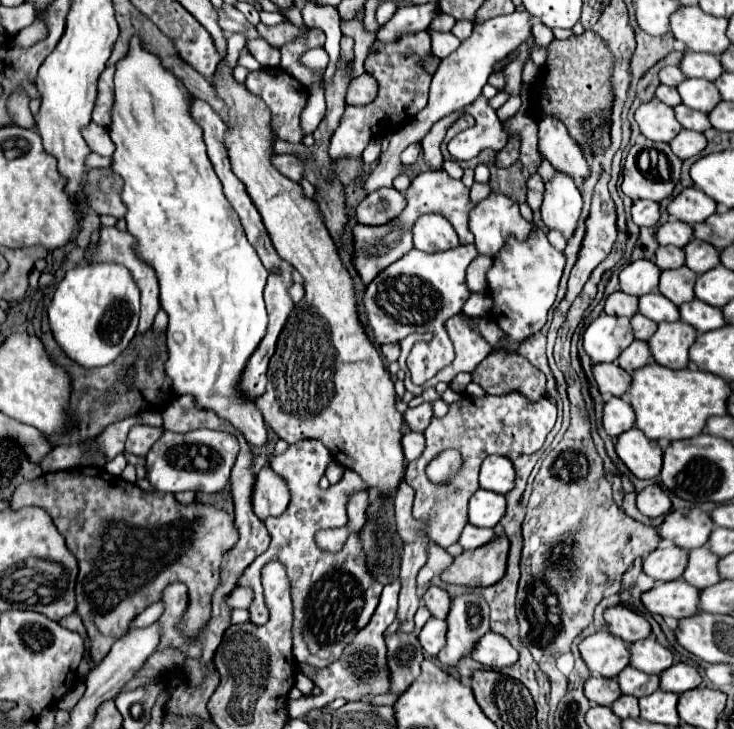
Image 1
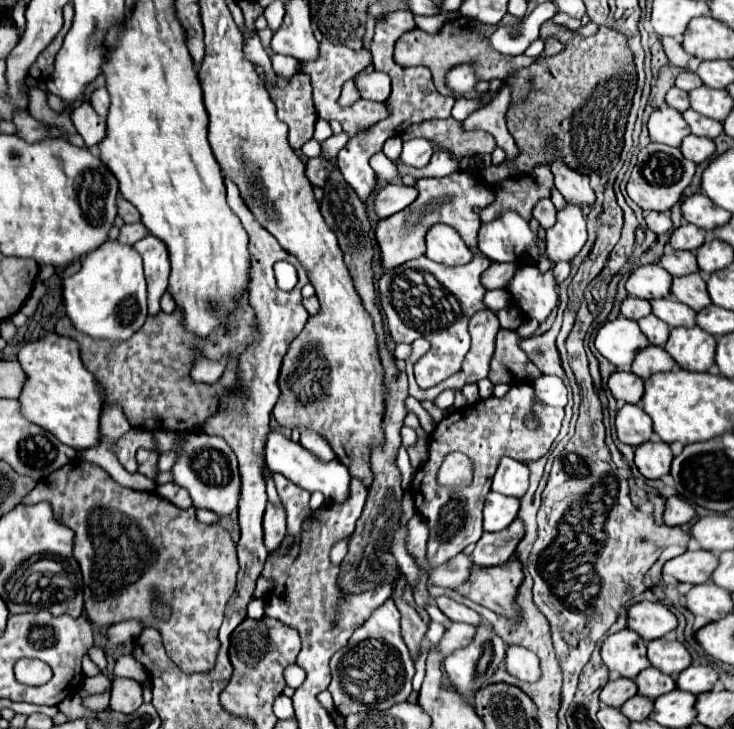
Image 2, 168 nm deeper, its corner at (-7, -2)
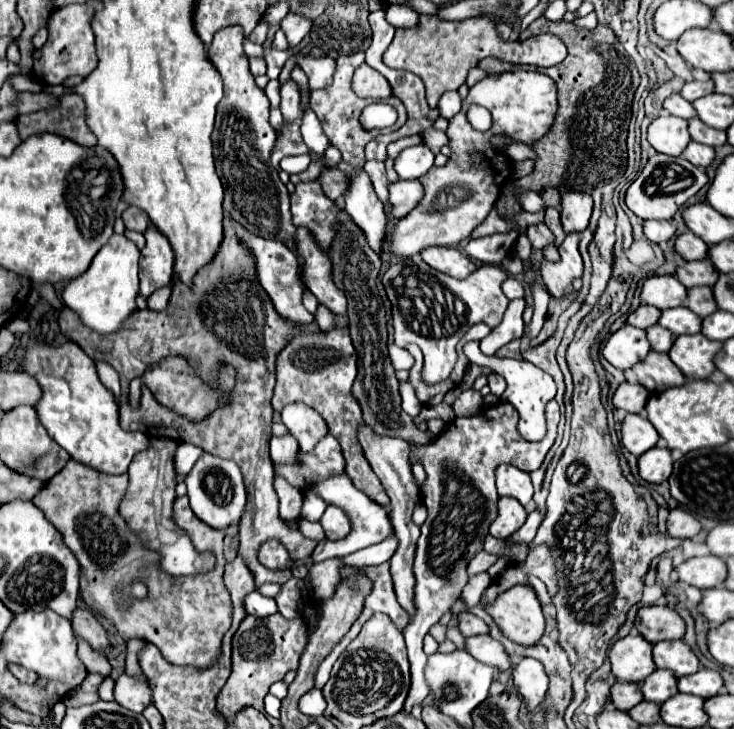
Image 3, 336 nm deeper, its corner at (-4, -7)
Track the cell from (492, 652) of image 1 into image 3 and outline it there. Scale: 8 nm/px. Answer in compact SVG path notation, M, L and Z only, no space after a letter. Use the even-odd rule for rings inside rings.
M529 657L521 659L521 663L513 667L513 679L515 679L515 687L525 697L529 711L545 699L549 679L545 675L543 665L537 659L529 659Z

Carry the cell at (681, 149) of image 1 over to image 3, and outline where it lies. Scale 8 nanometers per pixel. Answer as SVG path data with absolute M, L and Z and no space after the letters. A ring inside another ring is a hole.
M691 141L691 143L687 145L687 149L683 151L683 157L685 157L689 163L693 163L695 167L707 167L707 165L715 159L715 151L713 151L713 147L709 147L709 145Z

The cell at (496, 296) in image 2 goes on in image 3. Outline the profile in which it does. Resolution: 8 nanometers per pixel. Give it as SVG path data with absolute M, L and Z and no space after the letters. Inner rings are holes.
M507 277L507 279L503 281L501 289L503 289L503 295L505 295L507 299L523 297L523 285L521 285L517 279L513 279L513 277Z

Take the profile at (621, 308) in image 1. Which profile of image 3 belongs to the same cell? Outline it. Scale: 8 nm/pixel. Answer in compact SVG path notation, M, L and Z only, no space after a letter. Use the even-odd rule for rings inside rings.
M639 305L633 313L629 313L627 317L627 323L633 325L633 327L639 327L639 329L647 329L651 325L655 325L659 321L659 309L657 307L651 307L651 305Z

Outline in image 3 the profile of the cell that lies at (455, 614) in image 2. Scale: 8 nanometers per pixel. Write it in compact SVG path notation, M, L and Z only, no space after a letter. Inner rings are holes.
M463 611L459 613L459 631L463 633L463 637L471 637L471 635L481 635L481 633L487 633L489 627L483 619L479 619L477 615L469 613L469 611Z

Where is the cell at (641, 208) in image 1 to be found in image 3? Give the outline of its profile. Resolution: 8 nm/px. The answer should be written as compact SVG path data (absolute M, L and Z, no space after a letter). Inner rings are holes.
M645 221L643 231L651 243L665 243L675 235L675 227L669 221Z

